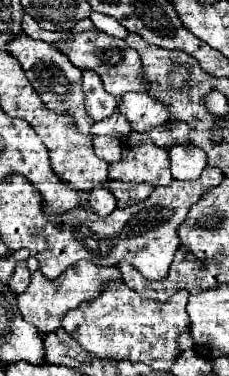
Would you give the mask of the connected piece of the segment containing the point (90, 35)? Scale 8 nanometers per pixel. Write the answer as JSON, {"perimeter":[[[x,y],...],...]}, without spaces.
{"perimeter":[[[85,18],[83,22],[77,22],[77,26],[73,26],[71,34],[73,34],[71,40],[57,44],[57,48],[63,54],[67,54],[69,60],[77,68],[95,70],[101,76],[105,90],[109,94],[121,98],[121,94],[127,94],[127,92],[147,92],[149,90],[149,82],[143,74],[143,66],[141,66],[137,50],[125,46],[125,42],[121,38],[115,38],[115,36],[109,36],[109,34],[97,30],[89,18]]]}

